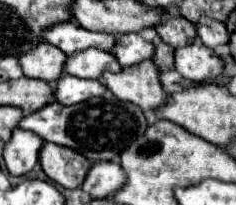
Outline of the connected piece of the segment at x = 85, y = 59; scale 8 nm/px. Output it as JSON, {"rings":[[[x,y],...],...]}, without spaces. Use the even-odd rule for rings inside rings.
{"rings":[[[87,49],[83,53],[75,53],[67,59],[65,73],[83,77],[83,79],[99,79],[105,71],[119,73],[123,67],[111,53],[103,53],[101,49]]]}

